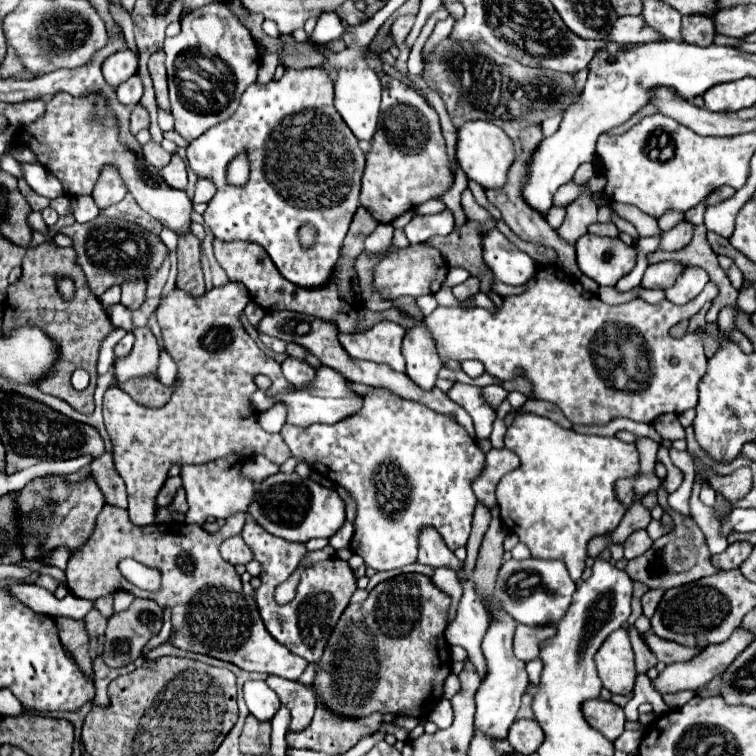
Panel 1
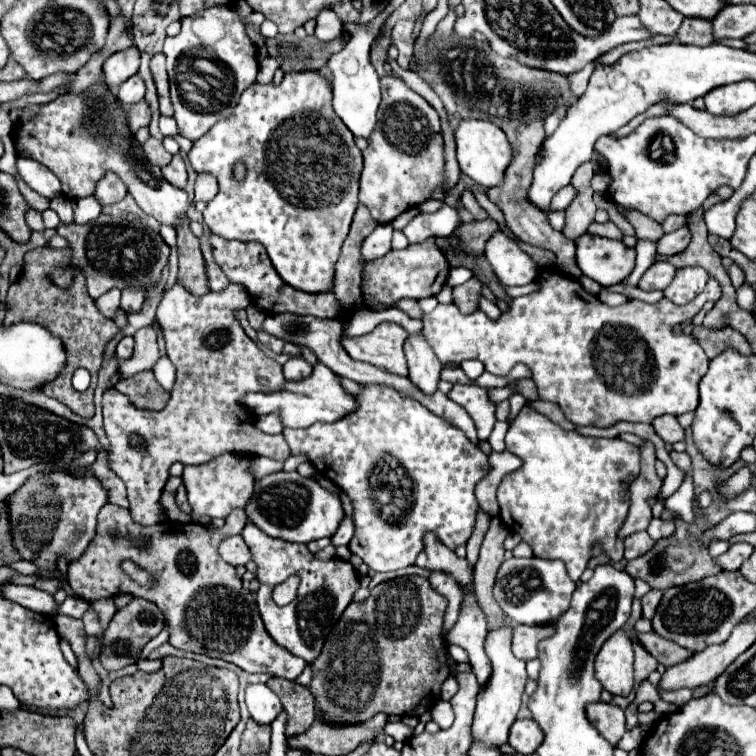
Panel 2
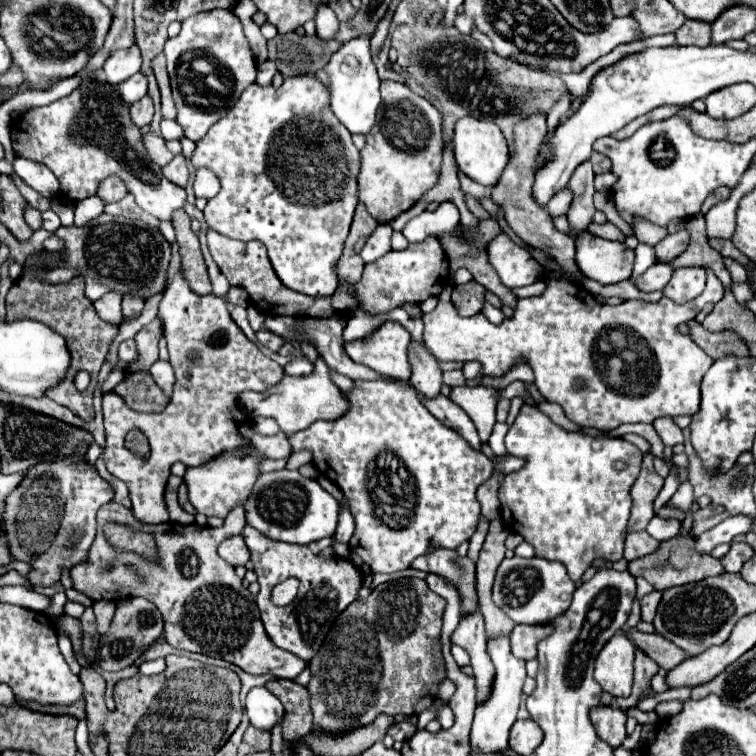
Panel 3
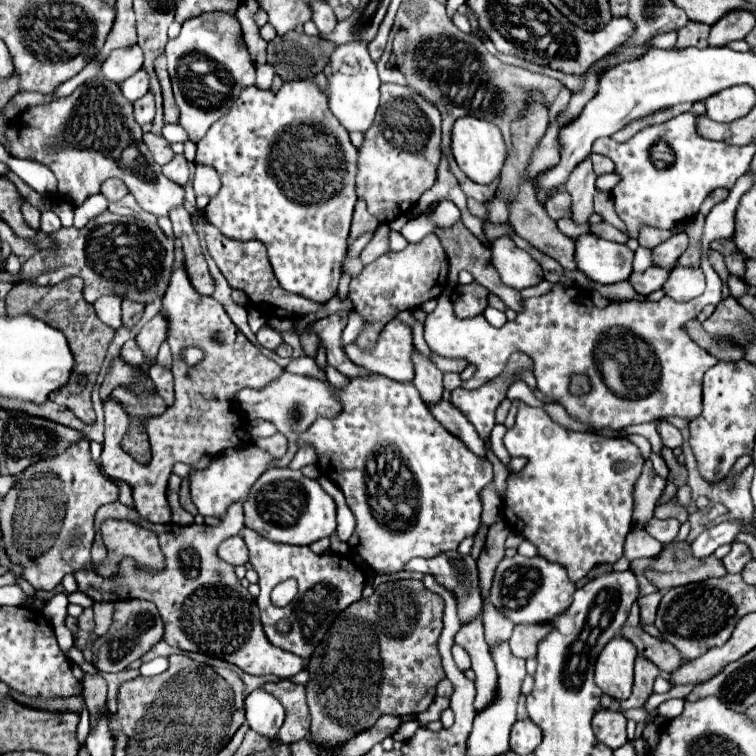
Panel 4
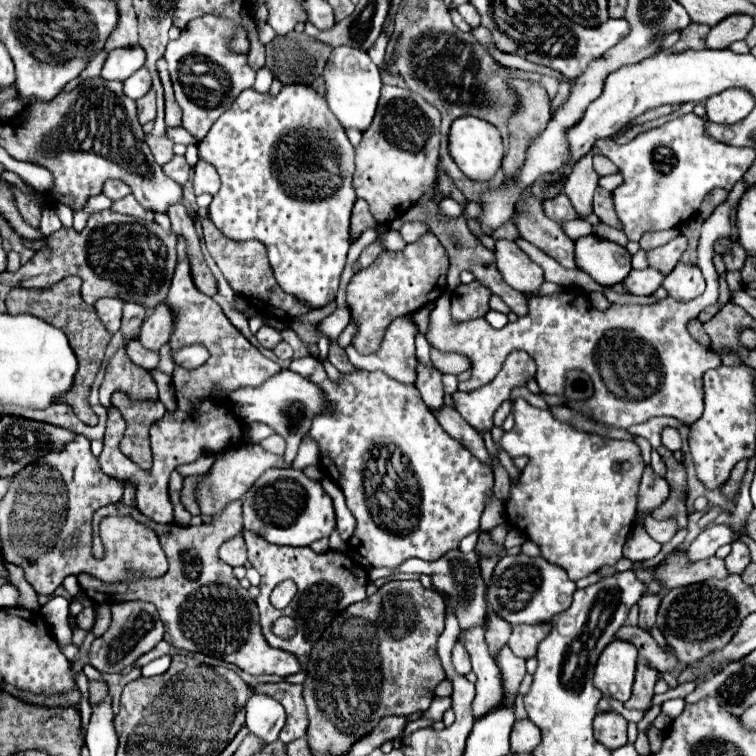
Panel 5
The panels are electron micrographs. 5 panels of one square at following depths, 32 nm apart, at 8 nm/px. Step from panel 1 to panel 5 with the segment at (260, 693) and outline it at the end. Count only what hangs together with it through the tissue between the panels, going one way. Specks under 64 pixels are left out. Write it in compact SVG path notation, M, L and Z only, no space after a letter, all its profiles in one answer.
M260 692L250 696L246 704L246 726L252 734L262 738L266 744L278 740L284 720L286 714L284 708L278 704L278 700L272 700L272 696L264 696Z

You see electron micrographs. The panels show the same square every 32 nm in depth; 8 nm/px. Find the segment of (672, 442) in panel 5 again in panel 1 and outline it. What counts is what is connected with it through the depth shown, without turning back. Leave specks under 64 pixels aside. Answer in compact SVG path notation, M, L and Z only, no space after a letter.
M664 414L664 416L656 418L654 428L662 438L666 438L670 442L676 438L684 438L684 426L678 422L676 414Z

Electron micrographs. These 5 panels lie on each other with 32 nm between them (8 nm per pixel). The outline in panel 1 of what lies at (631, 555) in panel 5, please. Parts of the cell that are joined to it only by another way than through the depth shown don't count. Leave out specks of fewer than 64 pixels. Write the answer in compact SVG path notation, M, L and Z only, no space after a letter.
M636 530L636 532L632 532L632 536L628 536L628 540L624 542L624 558L632 560L632 558L644 554L650 546L652 546L652 540L650 540L648 532L646 532L646 530Z

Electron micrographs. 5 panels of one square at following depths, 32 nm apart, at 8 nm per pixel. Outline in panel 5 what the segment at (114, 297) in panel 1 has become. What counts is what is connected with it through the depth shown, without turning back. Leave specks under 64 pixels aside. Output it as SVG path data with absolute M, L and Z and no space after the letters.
M100 298L94 304L100 320L104 322L104 326L114 334L116 330L120 330L120 318L122 318L122 300L118 298Z

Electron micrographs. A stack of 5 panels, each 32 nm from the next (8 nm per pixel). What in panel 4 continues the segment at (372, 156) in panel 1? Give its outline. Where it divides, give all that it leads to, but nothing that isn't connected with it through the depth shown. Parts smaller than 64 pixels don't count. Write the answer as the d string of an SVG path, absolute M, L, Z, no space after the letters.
M382 84L380 108L372 128L364 134L364 144L358 150L356 192L366 202L368 212L380 222L388 224L400 214L416 206L418 198L436 182L440 150L440 112L424 96L412 92L408 86Z

